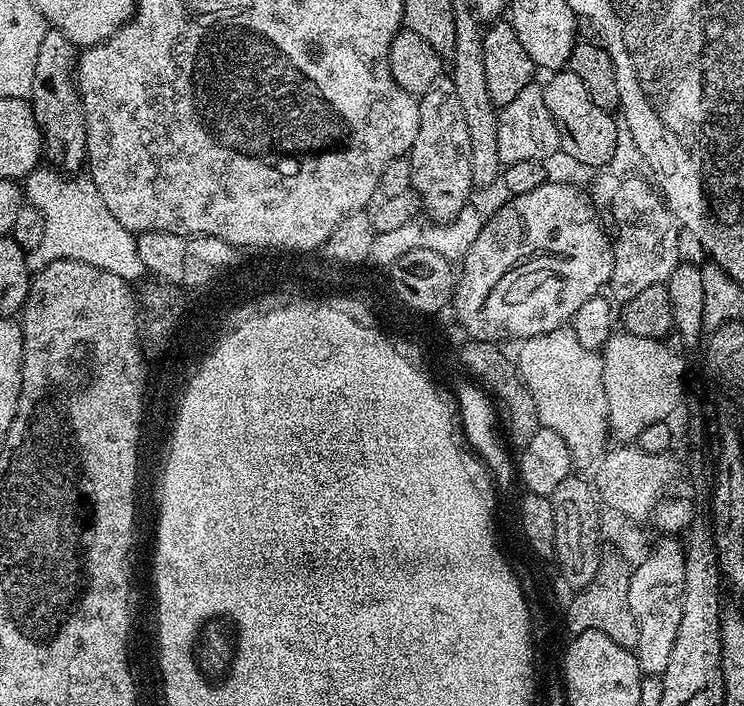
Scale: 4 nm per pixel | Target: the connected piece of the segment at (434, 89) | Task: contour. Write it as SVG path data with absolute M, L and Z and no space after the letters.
M441 78L419 97L419 102L418 138L414 138L410 153L412 188L422 201L423 211L428 211L433 221L453 221L462 209L469 207L474 195L470 178L470 134L466 131L466 117L462 115L462 101L458 99L458 90L454 90L454 82L450 78Z

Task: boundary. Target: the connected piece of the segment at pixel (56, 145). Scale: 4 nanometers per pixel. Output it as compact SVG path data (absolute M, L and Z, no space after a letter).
M48 30L39 47L30 95L32 113L40 127L43 155L53 169L64 174L79 173L85 167L88 155L84 111L80 91L76 89L77 59L78 49L70 42L70 38L66 38L61 32Z

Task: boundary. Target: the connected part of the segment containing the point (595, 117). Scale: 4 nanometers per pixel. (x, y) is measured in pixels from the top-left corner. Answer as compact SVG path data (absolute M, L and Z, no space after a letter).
M556 70L551 73L542 87L546 98L546 110L554 118L560 131L560 146L566 154L584 162L589 170L611 165L615 152L615 119L613 113L602 110L590 99L586 86L582 86L578 74L570 70Z

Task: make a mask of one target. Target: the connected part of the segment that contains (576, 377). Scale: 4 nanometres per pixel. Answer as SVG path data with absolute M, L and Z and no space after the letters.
M565 326L558 330L550 330L550 334L538 334L523 341L515 363L525 386L533 395L540 427L554 430L554 434L559 434L562 442L566 442L566 450L570 450L573 469L584 470L580 468L588 467L591 469L599 463L607 449L606 442L610 440L609 400L606 398L603 357L582 346L571 327Z

